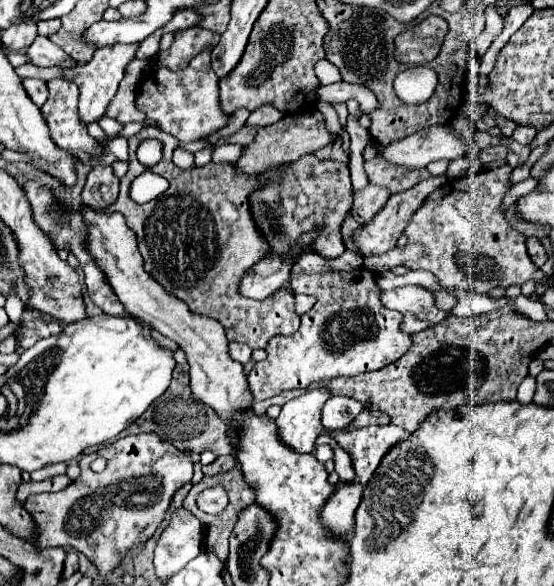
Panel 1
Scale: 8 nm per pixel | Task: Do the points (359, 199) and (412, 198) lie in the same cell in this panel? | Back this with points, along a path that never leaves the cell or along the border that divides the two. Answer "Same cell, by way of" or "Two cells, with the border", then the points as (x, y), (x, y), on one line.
Two cells, with the border (364, 226), (371, 223), (377, 216), (377, 213), (380, 213), (381, 209), (385, 208), (392, 194)

